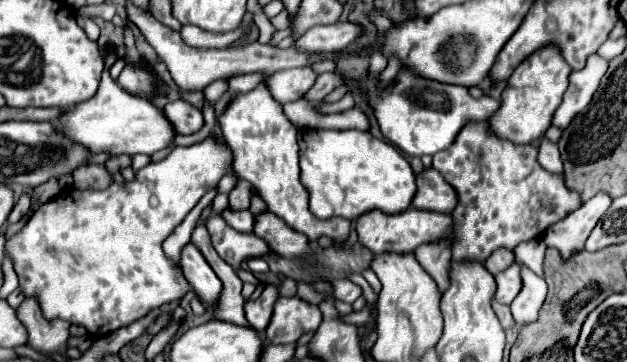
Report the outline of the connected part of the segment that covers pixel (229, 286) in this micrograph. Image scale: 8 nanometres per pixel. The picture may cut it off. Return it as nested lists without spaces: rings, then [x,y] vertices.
[[[197,224],[195,232],[191,236],[191,242],[201,250],[201,254],[205,256],[205,260],[213,268],[213,272],[223,282],[223,290],[221,290],[221,296],[217,300],[217,308],[215,308],[215,318],[217,320],[229,320],[229,322],[241,324],[241,326],[249,326],[245,312],[243,312],[243,304],[245,304],[245,298],[241,296],[243,282],[239,280],[235,270],[223,258],[219,258],[219,254],[211,246],[209,234],[207,234],[203,224]]]

